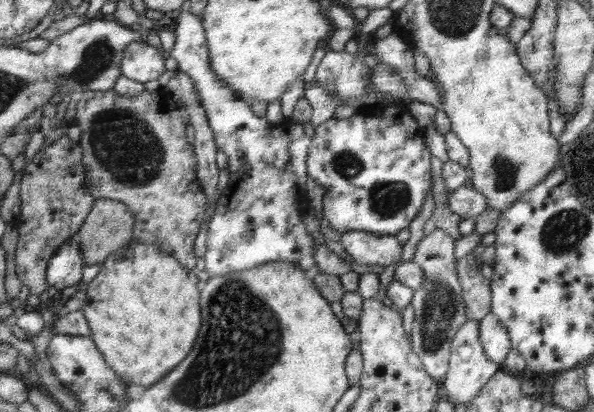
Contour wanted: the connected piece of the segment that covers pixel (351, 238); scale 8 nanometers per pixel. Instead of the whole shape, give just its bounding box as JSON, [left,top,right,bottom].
[340,231,402,266]

